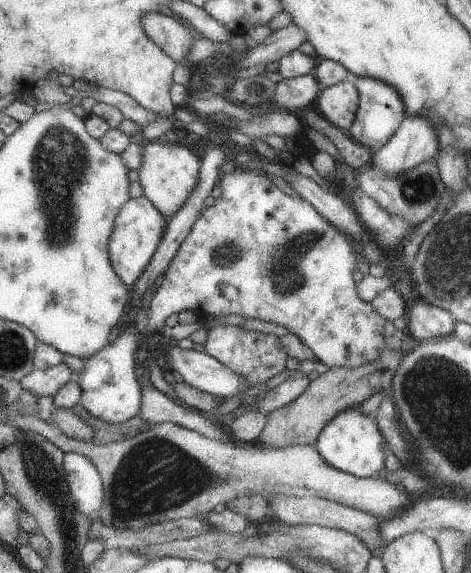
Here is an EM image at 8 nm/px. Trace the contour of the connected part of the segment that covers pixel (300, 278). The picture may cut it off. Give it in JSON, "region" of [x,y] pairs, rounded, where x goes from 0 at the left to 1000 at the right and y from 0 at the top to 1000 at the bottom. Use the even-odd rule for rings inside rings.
{"region":[[[522,295],[497,297],[482,304],[465,307],[461,323],[467,323],[469,337],[456,347],[454,356],[444,363],[429,363],[418,380],[403,394],[401,405],[386,419],[382,431],[376,431],[374,442],[365,447],[357,466],[346,473],[335,494],[335,504],[327,508],[310,543],[299,536],[280,538],[282,569],[312,586],[329,588],[335,578],[346,571],[348,557],[365,546],[395,545],[412,557],[448,550],[456,557],[473,550],[510,550],[518,555],[544,555],[556,560],[588,564],[594,571],[605,571],[611,579],[626,585],[658,607],[671,630],[684,632],[692,640],[726,639],[730,642],[754,642],[769,635],[796,628],[817,606],[813,590],[813,571],[822,562],[809,555],[779,525],[769,525],[754,506],[754,492],[747,489],[747,473],[756,469],[754,462],[762,450],[762,442],[752,431],[747,419],[730,405],[715,401],[701,387],[694,387],[656,354],[650,354],[628,339],[620,339],[601,328],[582,311],[567,307],[556,300],[529,298]]]}

